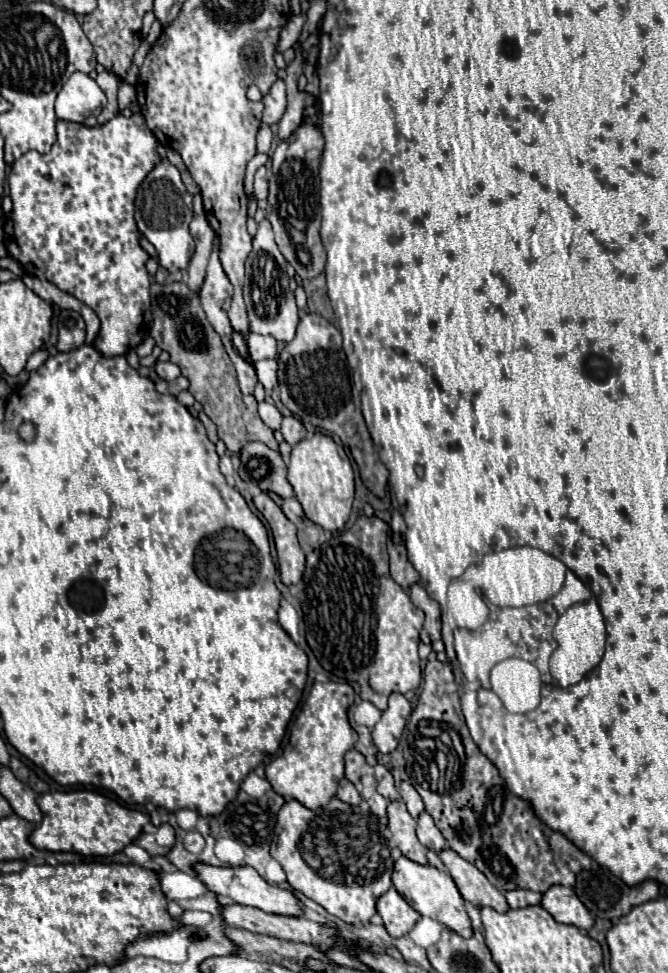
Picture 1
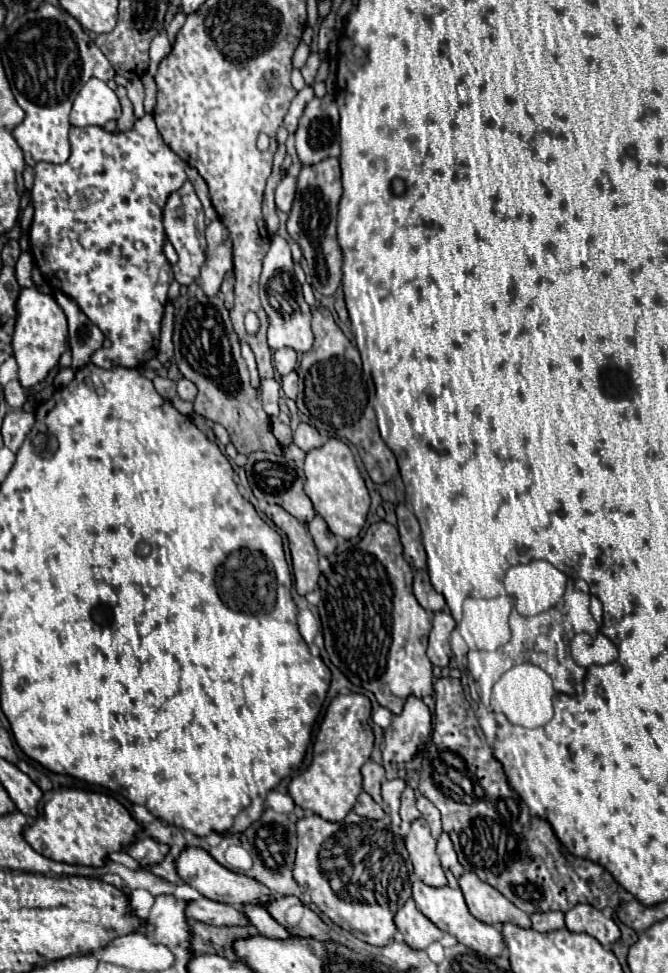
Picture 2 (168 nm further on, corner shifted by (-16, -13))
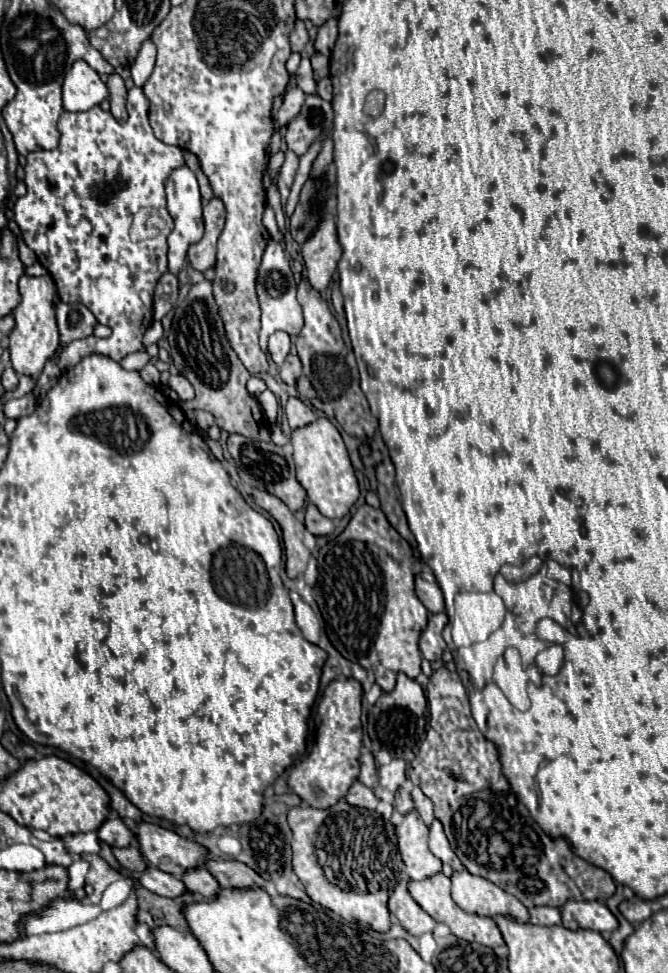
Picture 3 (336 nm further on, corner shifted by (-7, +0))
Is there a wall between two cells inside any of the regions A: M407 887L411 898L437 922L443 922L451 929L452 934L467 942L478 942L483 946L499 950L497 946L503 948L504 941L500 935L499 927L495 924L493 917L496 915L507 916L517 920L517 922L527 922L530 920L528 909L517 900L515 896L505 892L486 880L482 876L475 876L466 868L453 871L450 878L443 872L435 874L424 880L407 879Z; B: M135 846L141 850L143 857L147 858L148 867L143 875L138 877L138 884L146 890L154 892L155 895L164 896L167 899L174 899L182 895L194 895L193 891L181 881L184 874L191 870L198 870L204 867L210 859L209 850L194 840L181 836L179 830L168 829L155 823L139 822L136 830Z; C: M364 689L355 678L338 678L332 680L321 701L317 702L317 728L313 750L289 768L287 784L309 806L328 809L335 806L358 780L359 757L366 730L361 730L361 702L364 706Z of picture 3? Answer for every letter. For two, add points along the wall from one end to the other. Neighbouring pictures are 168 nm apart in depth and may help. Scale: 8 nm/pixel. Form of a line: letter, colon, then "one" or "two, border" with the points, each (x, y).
A: two, border (450, 878), (450, 894), (457, 904), (471, 913), (492, 917)
B: two, border (148, 865), (150, 864), (163, 871), (167, 871), (180, 879)
C: one

